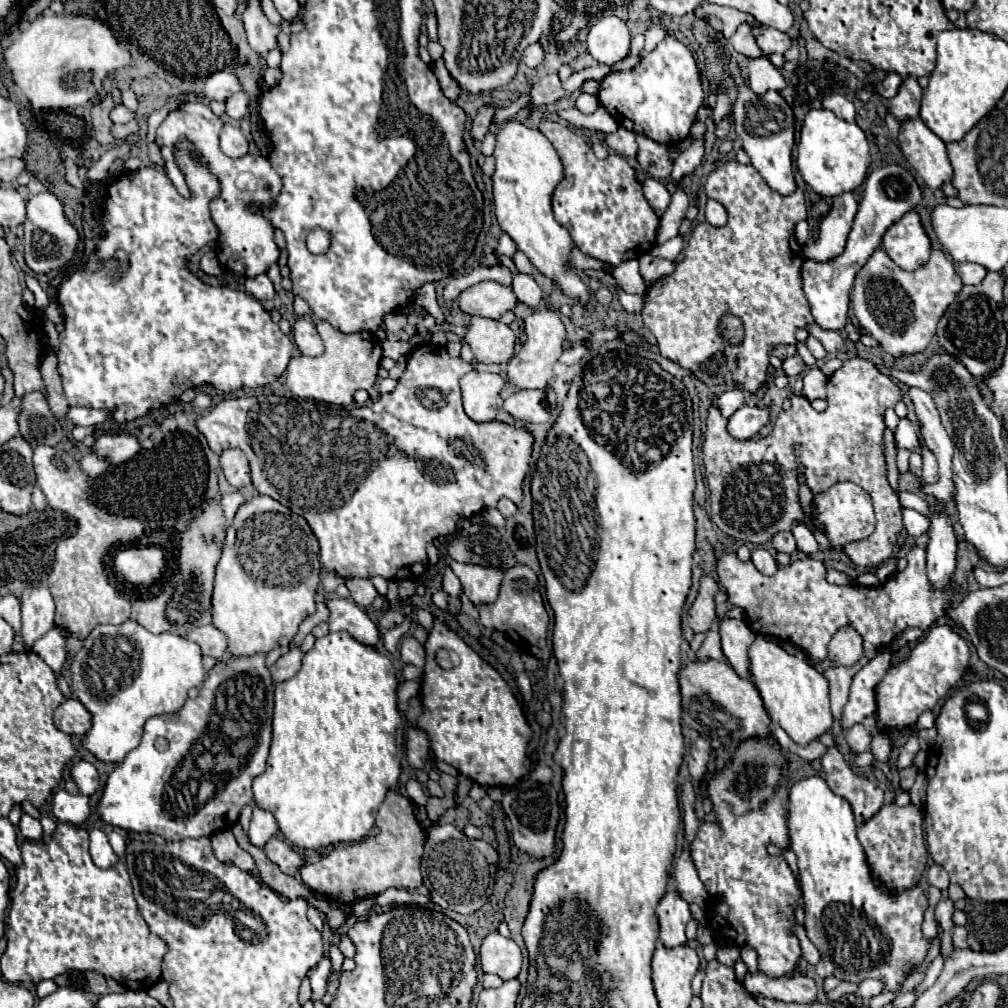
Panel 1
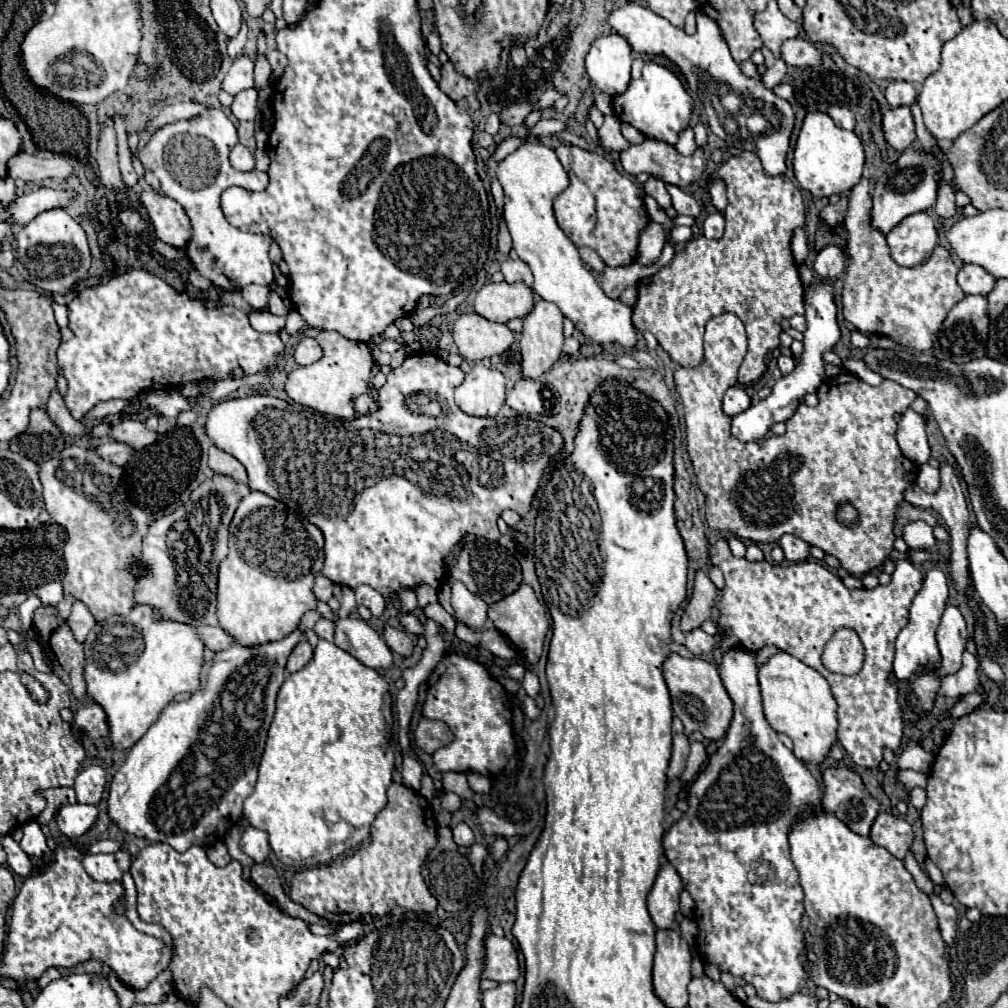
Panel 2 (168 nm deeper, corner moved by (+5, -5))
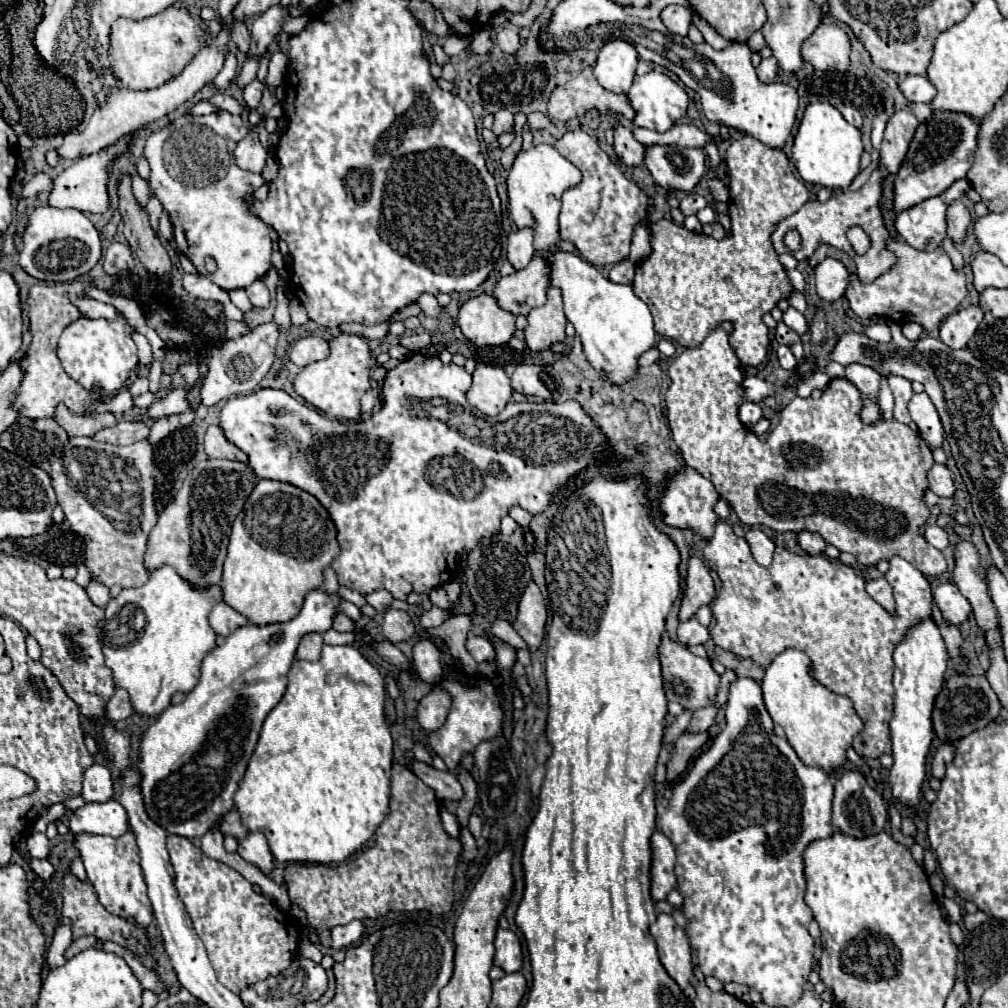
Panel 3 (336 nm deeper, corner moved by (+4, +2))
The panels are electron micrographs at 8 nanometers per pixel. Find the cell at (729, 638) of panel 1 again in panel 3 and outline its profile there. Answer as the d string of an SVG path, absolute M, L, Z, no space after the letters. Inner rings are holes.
M736 678L734 682L730 682L730 692L728 692L728 702L726 702L726 728L718 734L718 738L712 742L712 746L708 748L708 752L700 754L692 766L692 770L688 772L688 776L678 782L672 790L672 798L668 808L664 810L662 818L660 818L660 828L664 832L666 838L670 838L670 842L674 844L676 850L676 878L678 878L678 890L684 894L684 906L682 912L688 918L688 938L690 944L698 950L698 964L702 968L702 972L706 976L714 976L718 978L722 984L726 982L738 982L738 984L746 984L754 990L760 992L762 1000L768 1006L790 1006L794 1004L800 994L802 994L802 986L808 980L810 972L812 972L812 954L814 954L814 940L808 934L808 924L812 922L812 912L808 910L806 902L804 902L804 892L806 892L806 880L804 880L804 862L802 862L802 852L804 848L818 838L828 838L834 830L832 830L832 822L830 822L830 812L832 812L832 794L834 794L834 786L828 778L828 774L818 768L818 766L806 766L792 750L790 746L790 754L784 754L782 744L778 742L778 736L774 734L774 722L764 706L762 700L762 688L760 682L754 678Z

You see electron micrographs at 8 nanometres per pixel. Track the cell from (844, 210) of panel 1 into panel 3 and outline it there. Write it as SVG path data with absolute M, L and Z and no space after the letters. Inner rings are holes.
M828 256L814 268L814 272L816 272L816 292L820 298L834 302L844 294L850 272L840 260Z

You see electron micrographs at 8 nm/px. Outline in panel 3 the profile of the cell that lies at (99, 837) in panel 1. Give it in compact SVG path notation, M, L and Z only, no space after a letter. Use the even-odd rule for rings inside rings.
M130 830L118 838L80 834L80 836L76 836L74 842L84 860L88 880L94 884L94 888L98 892L100 904L110 914L134 920L136 924L146 928L152 920L152 906L150 906L150 900L146 894L146 882L144 882L144 872L140 868L138 844L136 844L134 834Z

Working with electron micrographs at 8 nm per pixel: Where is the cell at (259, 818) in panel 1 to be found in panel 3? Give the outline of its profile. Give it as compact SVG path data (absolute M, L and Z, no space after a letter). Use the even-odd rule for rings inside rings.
M250 832L246 838L242 838L238 842L238 854L256 864L264 874L268 874L274 866L274 858L272 858L272 852L268 848L268 842L264 838L262 832Z

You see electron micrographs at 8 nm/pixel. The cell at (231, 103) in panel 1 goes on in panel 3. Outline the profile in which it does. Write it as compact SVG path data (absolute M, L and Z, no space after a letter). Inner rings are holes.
M252 80L246 88L244 88L244 102L248 108L256 110L262 98L262 82L260 80Z

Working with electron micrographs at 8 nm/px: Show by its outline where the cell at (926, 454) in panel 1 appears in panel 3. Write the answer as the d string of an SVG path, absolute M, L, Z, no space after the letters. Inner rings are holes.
M934 464L930 470L928 470L928 488L936 494L936 496L946 496L950 498L954 494L954 482L952 482L952 476L950 476L950 470L944 466L944 464Z

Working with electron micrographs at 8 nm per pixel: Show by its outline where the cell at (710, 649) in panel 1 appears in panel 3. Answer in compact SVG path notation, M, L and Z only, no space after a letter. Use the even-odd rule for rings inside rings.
M690 618L688 622L680 622L680 626L678 626L678 640L680 640L684 646L706 644L708 638L710 638L708 628L702 626L696 618Z

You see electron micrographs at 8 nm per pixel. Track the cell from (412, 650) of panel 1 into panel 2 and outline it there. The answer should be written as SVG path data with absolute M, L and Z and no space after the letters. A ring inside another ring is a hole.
M385 627L383 629L383 639L385 643L389 645L391 651L403 655L403 657L409 657L411 651L413 651L413 639L409 637L409 633L401 627Z

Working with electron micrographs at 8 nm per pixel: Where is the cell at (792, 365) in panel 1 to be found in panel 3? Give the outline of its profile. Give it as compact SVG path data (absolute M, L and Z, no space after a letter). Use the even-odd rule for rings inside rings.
M778 346L778 362L784 370L794 370L798 364L798 360L794 358L794 354L790 352L788 346Z

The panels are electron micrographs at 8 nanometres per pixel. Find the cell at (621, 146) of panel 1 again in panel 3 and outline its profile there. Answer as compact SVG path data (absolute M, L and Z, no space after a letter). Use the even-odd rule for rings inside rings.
M650 146L644 158L654 182L668 192L692 192L706 172L706 154L700 148Z

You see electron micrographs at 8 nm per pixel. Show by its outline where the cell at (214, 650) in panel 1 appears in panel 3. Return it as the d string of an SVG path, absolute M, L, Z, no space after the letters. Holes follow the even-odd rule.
M218 602L218 604L210 610L208 622L210 622L210 626L214 628L214 632L220 634L220 636L224 636L224 638L228 638L228 634L232 634L234 630L238 630L240 626L246 626L246 624L248 624L248 620L246 620L242 614L238 614L236 610L232 610L232 608L230 608L228 604L224 604L224 602Z

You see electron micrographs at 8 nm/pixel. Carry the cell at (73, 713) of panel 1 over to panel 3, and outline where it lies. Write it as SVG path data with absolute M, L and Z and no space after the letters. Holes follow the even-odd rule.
M118 688L114 692L114 696L106 702L102 718L108 722L118 722L128 716L132 716L132 706L128 706L128 694L124 694L124 690Z

